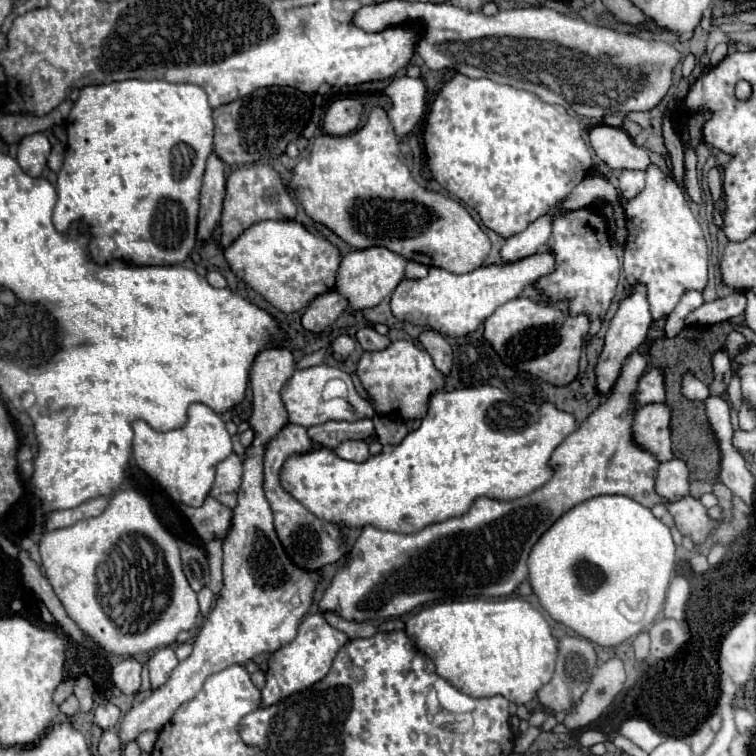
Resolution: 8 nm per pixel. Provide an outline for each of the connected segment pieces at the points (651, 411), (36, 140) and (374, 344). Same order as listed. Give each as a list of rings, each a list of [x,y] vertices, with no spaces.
[[[646,404],[634,416],[634,438],[642,448],[654,452],[660,462],[672,460],[672,436],[670,436],[670,404]]]
[[[30,134],[30,136],[24,136],[22,142],[18,144],[16,160],[28,176],[38,178],[46,168],[48,154],[50,154],[50,142],[46,134]]]
[[[364,326],[356,332],[356,340],[360,342],[360,346],[364,350],[382,350],[390,344],[390,338],[388,336],[382,336],[378,334],[372,326]]]

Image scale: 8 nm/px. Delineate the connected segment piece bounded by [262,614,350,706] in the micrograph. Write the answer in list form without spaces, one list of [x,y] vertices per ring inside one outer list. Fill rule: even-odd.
[[[322,614],[304,616],[304,620],[298,626],[296,638],[268,656],[268,662],[266,662],[266,668],[264,668],[266,684],[262,688],[262,706],[272,706],[274,702],[278,702],[278,700],[282,700],[282,698],[286,698],[294,692],[300,692],[304,688],[310,688],[312,684],[322,680],[326,676],[326,672],[330,670],[332,660],[336,658],[338,650],[348,640],[350,638],[344,632],[332,628],[324,620]]]

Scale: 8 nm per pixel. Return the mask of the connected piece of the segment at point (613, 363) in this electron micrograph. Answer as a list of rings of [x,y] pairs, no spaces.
[[[636,286],[634,288],[634,294],[626,300],[620,302],[620,308],[618,312],[614,314],[612,322],[610,322],[610,328],[606,332],[606,342],[604,342],[604,350],[596,362],[596,368],[594,368],[594,374],[596,374],[596,390],[598,394],[608,394],[620,374],[620,368],[622,368],[622,362],[630,356],[630,352],[644,340],[648,328],[652,324],[652,318],[650,318],[650,312],[648,312],[648,302],[646,302],[646,290],[642,286]]]

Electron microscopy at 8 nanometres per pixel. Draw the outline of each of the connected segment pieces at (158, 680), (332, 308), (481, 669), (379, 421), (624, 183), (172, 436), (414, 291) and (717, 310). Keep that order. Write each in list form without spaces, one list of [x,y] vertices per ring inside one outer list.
[[[162,648],[154,656],[148,658],[148,668],[150,668],[150,686],[152,690],[160,688],[172,674],[172,670],[178,666],[176,654],[172,648]]]
[[[326,292],[312,300],[310,308],[302,316],[302,326],[312,332],[324,332],[330,324],[334,324],[342,312],[348,308],[348,298],[338,292]]]
[[[524,598],[434,604],[410,616],[406,632],[434,660],[438,676],[472,698],[504,696],[524,706],[554,674],[556,638],[546,618]]]
[[[376,414],[374,416],[374,426],[376,426],[376,438],[380,440],[382,446],[396,446],[400,444],[406,434],[408,434],[408,428],[402,420],[396,420],[392,416],[382,416],[382,414]]]
[[[624,170],[618,178],[618,190],[624,200],[636,198],[644,188],[644,172],[640,170]]]
[[[192,404],[188,408],[188,422],[170,432],[156,432],[146,422],[134,422],[132,454],[136,464],[158,482],[174,502],[186,506],[202,506],[214,486],[218,462],[232,454],[232,438],[226,432],[222,418],[206,404]]]
[[[544,248],[532,256],[520,258],[516,262],[488,264],[480,266],[468,274],[450,274],[442,268],[430,268],[428,276],[422,280],[402,280],[392,292],[390,310],[398,320],[428,326],[444,336],[466,336],[478,330],[480,324],[492,312],[508,300],[514,300],[522,294],[526,286],[534,286],[540,278],[550,276],[556,270],[556,260],[552,248]]]
[[[732,292],[730,296],[716,298],[706,302],[704,306],[696,308],[688,318],[686,324],[716,324],[740,316],[746,308],[746,296],[742,292]]]

